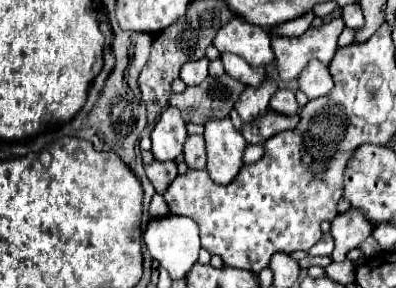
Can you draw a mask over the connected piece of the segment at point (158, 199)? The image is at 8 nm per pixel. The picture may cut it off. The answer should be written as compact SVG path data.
M153 195L153 201L151 201L151 207L149 207L149 215L151 217L165 217L169 213L169 207L167 207L167 203L165 203L165 199L161 197L161 195Z

